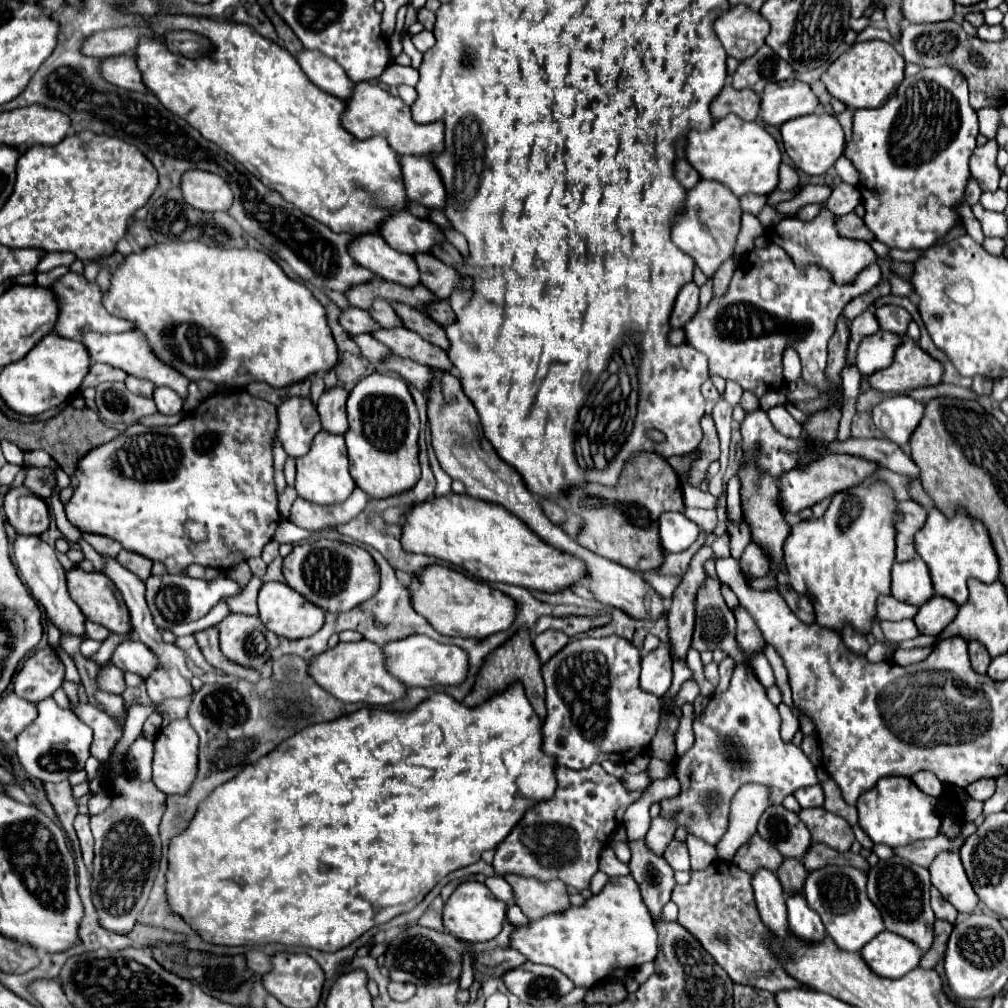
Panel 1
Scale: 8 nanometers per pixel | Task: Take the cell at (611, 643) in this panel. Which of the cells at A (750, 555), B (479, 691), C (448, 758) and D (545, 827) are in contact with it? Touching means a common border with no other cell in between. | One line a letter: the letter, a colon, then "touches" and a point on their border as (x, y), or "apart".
A: apart
B: touches (544, 691)
C: touches (543, 744)
D: touches (577, 769)

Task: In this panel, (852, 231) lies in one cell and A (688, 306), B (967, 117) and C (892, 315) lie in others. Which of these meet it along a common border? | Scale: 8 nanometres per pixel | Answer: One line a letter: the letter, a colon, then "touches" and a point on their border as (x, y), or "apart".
A: apart
B: touches (868, 227)
C: apart

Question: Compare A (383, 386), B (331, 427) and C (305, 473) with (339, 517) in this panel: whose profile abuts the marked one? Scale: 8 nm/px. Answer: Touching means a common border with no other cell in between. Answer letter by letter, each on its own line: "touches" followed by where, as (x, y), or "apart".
A: touches (363, 491)
B: apart
C: touches (326, 505)

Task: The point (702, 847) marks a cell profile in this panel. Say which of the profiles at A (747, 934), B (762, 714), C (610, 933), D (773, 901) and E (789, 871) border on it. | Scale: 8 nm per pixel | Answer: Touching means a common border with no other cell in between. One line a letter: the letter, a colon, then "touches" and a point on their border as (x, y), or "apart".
A: touches (704, 867)
B: touches (701, 838)
C: apart
D: apart
E: apart

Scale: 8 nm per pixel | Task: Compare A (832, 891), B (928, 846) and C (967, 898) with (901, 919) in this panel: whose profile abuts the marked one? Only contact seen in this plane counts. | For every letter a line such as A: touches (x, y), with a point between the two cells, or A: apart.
A: touches (873, 903)
B: touches (911, 861)
C: touches (930, 877)

